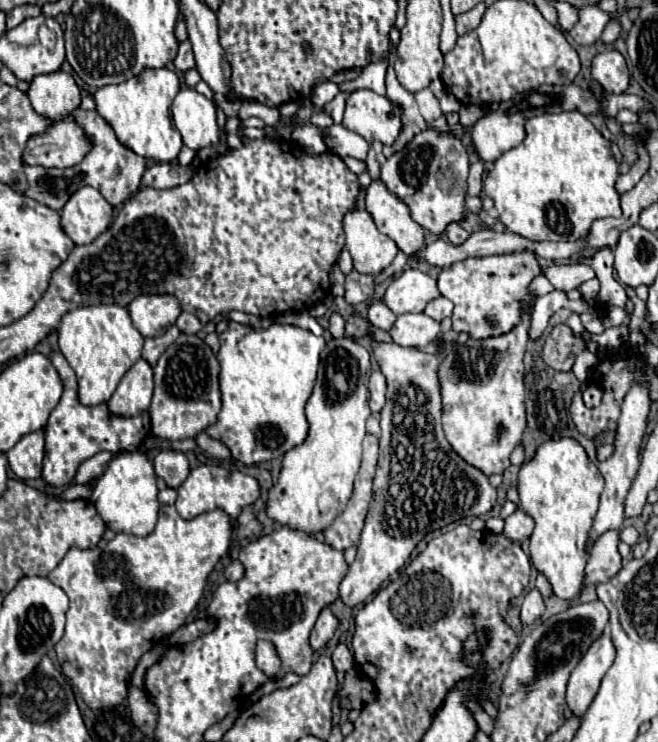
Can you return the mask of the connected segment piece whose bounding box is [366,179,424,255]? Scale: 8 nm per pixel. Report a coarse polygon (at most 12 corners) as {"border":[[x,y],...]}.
{"border":[[382,185],[366,187],[366,211],[404,253],[424,247],[424,229]]}

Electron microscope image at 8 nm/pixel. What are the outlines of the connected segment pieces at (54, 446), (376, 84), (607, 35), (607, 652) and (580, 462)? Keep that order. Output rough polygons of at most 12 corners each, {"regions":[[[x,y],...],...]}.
{"regions":[[[60,351],[48,355],[64,393],[52,411],[42,479],[70,485],[100,451],[140,449],[148,413],[86,407]],[[378,61],[340,83],[340,91],[372,89],[386,95],[388,61]],[[612,19],[600,41],[612,43],[620,35],[620,25]],[[604,631],[570,675],[566,703],[584,715],[616,657]],[[574,439],[520,467],[532,565],[584,591],[602,475]]]}

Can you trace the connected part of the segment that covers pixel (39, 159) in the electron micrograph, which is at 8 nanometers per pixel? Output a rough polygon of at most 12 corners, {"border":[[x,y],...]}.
{"border":[[64,71],[30,83],[32,109],[52,123],[22,153],[32,167],[78,165],[92,141],[72,117],[80,89]]}

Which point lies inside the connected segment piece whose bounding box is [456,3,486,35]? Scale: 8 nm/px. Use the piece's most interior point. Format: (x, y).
(471, 20)

